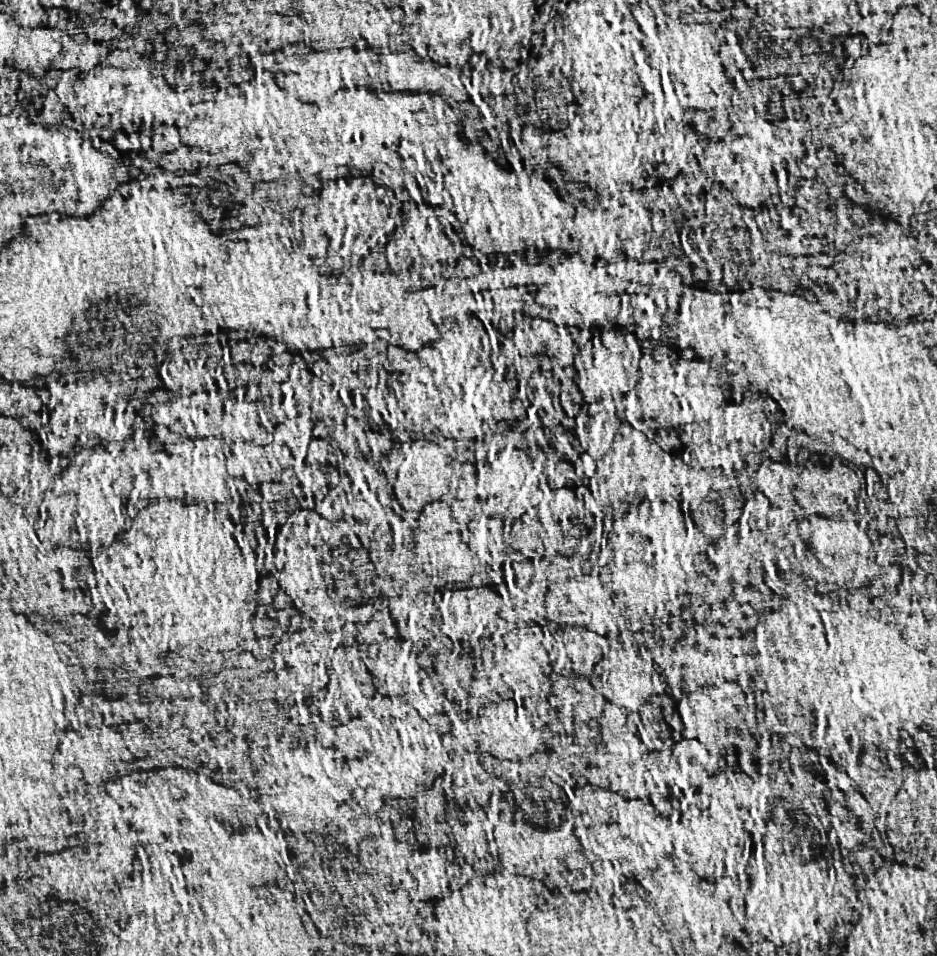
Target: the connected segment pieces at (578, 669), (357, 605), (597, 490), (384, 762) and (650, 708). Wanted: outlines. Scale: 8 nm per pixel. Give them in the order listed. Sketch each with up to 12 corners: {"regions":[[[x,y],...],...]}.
{"regions":[[[562,627],[550,661],[560,675],[590,677],[610,651],[586,627]],[[354,517],[282,525],[270,573],[318,625],[364,623],[382,587]],[[622,425],[588,489],[604,507],[678,505],[688,467]],[[404,697],[336,727],[354,801],[420,799],[448,763]],[[654,693],[638,713],[638,737],[650,751],[674,743],[670,713],[676,701]]]}

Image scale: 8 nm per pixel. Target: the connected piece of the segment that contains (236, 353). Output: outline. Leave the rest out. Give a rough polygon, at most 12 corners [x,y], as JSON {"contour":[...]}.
{"contour":[[236,343],[232,347],[232,361],[242,363],[250,357],[248,343]]}

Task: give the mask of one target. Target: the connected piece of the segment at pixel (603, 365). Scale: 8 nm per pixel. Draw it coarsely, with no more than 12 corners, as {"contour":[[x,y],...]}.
{"contour":[[596,328],[572,359],[586,403],[636,385],[638,339]]}

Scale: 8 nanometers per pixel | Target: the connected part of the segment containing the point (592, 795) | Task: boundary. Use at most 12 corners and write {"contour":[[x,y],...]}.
{"contour":[[574,787],[568,821],[590,863],[640,881],[676,853],[650,801]]}

